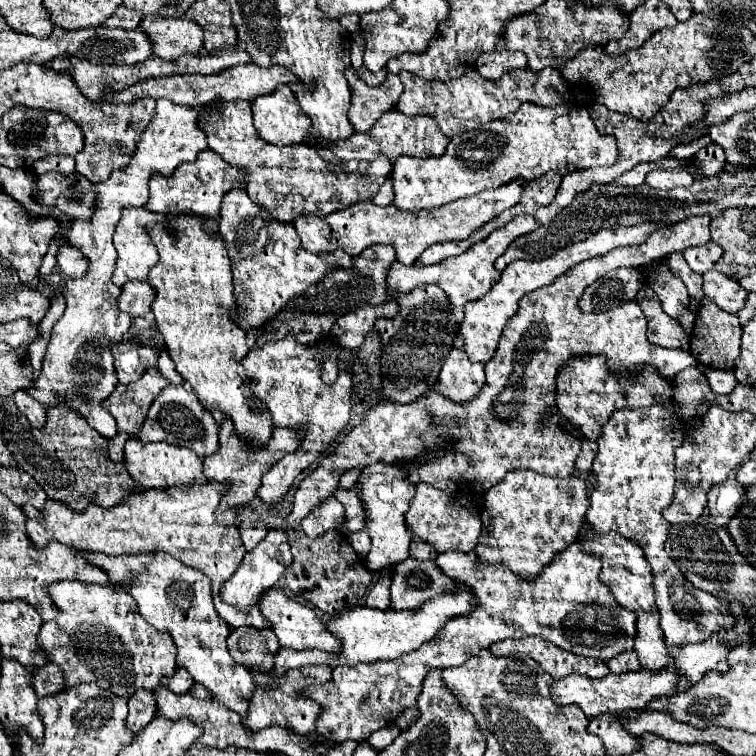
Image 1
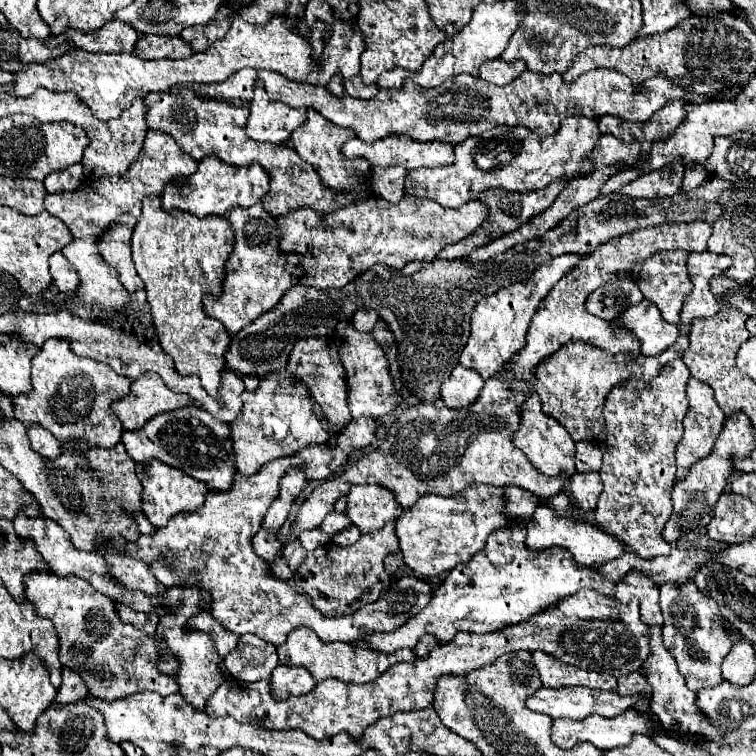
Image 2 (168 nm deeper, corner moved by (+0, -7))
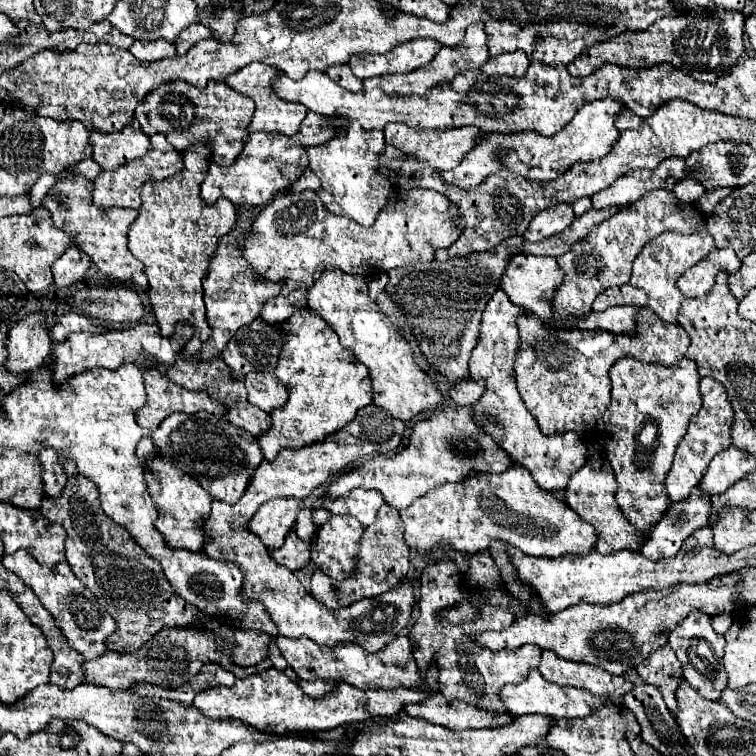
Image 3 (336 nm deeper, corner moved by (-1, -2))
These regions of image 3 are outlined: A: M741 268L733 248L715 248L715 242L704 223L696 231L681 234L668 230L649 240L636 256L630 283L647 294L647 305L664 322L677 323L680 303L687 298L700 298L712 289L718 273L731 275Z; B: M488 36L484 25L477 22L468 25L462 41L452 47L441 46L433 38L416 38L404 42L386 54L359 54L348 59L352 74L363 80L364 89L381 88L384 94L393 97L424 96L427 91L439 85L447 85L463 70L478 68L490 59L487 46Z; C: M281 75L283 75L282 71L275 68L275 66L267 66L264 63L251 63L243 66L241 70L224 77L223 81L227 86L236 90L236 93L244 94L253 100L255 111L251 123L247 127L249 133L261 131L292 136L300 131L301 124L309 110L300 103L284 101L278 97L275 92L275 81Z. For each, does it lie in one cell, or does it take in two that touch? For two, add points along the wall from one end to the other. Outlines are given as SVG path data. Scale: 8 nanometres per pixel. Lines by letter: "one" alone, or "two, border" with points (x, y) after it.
A: two, border (714, 246), (698, 263), (687, 268), (675, 281), (676, 287), (685, 296)
B: two, border (443, 47), (429, 62), (411, 72), (384, 73), (367, 77), (363, 81)
C: one

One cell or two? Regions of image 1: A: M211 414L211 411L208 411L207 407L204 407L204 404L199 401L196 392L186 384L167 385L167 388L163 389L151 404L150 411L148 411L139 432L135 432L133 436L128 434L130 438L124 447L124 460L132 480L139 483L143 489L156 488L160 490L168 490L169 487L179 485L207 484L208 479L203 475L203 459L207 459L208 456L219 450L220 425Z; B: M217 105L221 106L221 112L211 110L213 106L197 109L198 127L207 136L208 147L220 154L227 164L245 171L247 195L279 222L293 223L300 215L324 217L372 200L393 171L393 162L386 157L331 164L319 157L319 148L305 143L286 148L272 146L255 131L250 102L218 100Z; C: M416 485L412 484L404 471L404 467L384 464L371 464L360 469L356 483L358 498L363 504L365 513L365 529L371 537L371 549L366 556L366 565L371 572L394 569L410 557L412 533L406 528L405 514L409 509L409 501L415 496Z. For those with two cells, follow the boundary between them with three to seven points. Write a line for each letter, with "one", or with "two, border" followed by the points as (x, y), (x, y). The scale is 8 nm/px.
A: two, border (137, 432), (135, 436), (145, 443), (166, 441), (188, 447), (202, 459)
B: one
C: one

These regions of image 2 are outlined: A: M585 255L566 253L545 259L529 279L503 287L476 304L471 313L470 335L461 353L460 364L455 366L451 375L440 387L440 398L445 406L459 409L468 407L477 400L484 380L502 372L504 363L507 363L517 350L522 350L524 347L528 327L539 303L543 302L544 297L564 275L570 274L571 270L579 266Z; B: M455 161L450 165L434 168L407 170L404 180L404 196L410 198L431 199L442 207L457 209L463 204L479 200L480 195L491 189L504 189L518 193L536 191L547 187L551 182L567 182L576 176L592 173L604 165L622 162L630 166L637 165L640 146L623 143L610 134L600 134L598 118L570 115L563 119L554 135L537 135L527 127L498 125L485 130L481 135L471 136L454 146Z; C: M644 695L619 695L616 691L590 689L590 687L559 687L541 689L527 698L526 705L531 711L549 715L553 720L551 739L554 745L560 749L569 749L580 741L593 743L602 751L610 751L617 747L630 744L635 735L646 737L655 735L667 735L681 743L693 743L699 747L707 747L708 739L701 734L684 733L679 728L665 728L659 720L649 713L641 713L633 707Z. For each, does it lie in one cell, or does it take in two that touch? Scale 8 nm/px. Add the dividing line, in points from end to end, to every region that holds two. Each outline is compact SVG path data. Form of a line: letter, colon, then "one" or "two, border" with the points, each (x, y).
A: two, border (460, 365), (473, 369), (483, 380)
B: two, border (600, 134), (594, 148), (588, 154), (596, 167)
C: two, border (632, 707), (609, 717), (591, 713), (580, 720), (553, 720)

